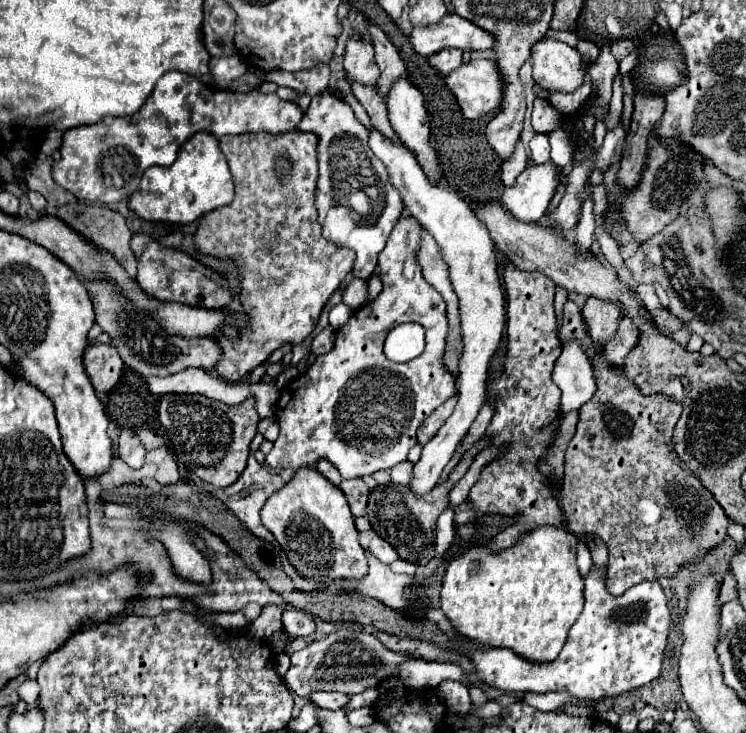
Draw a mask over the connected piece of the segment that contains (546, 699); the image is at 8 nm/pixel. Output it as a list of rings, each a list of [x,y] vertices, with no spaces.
[[[527,692],[524,695],[524,702],[534,706],[536,710],[550,712],[550,710],[558,710],[562,704],[578,704],[579,702],[584,702],[584,700],[570,698],[567,692],[548,692],[545,694]]]

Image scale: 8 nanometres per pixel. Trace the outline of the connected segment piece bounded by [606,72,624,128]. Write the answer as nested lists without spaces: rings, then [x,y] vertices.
[[[618,72],[614,76],[614,84],[612,84],[612,100],[610,100],[610,112],[606,118],[606,126],[614,128],[622,116],[622,74]]]

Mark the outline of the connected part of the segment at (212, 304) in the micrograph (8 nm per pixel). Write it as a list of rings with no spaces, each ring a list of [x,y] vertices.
[[[136,234],[132,238],[132,250],[138,260],[136,282],[146,294],[150,294],[150,298],[160,302],[180,302],[180,304],[210,308],[210,310],[218,310],[232,302],[226,278],[208,270],[188,254],[176,250],[160,250],[158,242],[148,238],[146,234]]]

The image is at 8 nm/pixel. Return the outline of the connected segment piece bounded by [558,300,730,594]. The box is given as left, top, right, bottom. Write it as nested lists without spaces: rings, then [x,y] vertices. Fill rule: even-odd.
[[[566,300],[562,308],[562,326],[558,336],[562,344],[574,340],[584,348],[596,378],[596,392],[578,410],[578,430],[566,450],[566,474],[562,488],[562,510],[566,518],[566,528],[572,534],[594,534],[606,544],[610,556],[606,590],[610,594],[624,594],[628,588],[644,580],[674,578],[682,566],[686,566],[694,558],[704,558],[712,548],[720,546],[726,538],[726,530],[730,524],[728,516],[724,514],[712,492],[702,486],[702,482],[674,452],[672,432],[682,414],[682,406],[662,394],[644,396],[638,386],[624,378],[616,370],[616,366],[612,366],[604,358],[604,348],[592,342],[582,312],[572,300]],[[642,498],[652,500],[660,508],[660,518],[654,524],[644,524],[642,518],[636,514],[636,504]]]

